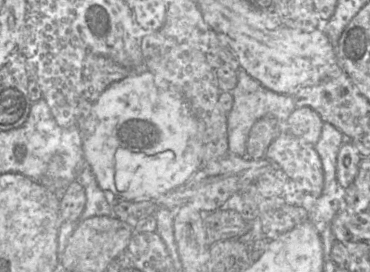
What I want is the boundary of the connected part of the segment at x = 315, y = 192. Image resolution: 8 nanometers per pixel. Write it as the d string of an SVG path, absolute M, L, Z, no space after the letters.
M281 131L269 145L266 158L281 168L290 180L299 183L313 197L319 197L324 186L321 159L314 146L289 131Z

